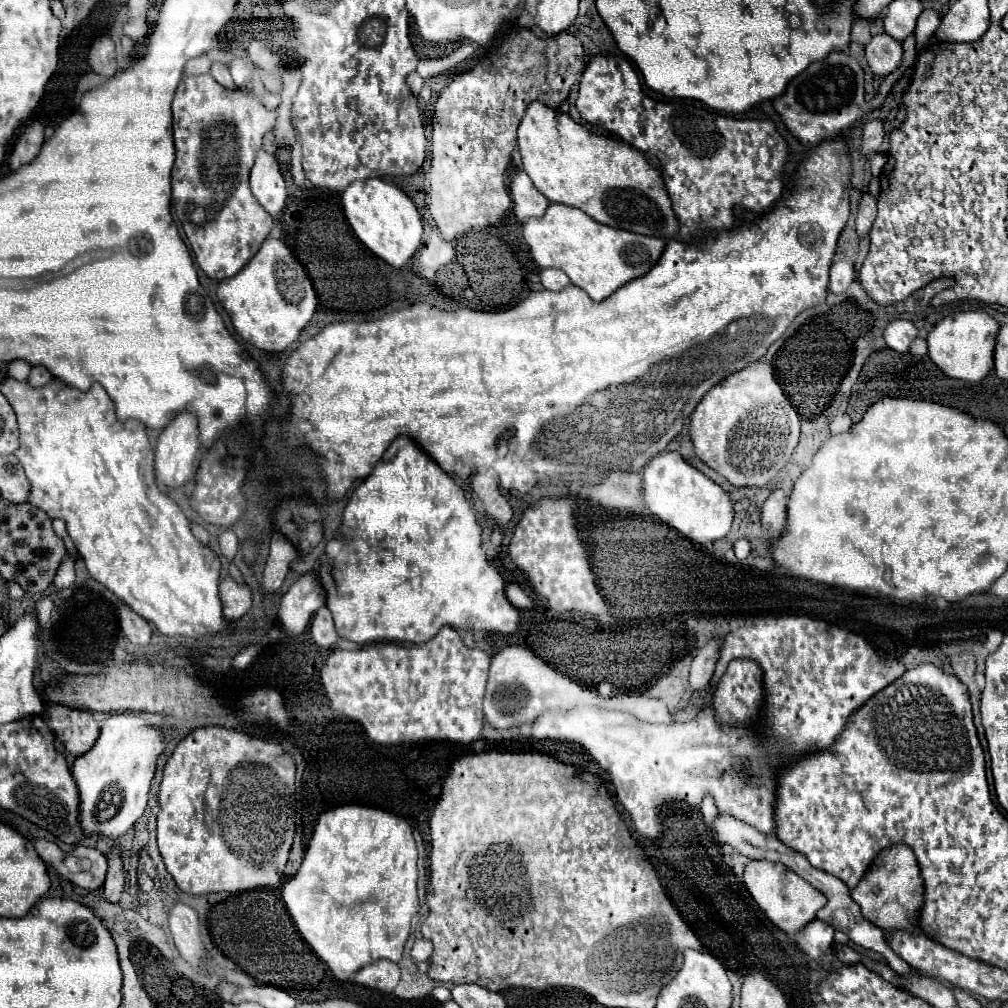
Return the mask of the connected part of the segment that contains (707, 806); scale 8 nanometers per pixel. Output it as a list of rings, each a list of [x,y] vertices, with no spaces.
[[[706,795],[703,802],[700,804],[700,811],[709,825],[714,821],[714,816],[716,816],[716,805],[714,799],[710,795]]]

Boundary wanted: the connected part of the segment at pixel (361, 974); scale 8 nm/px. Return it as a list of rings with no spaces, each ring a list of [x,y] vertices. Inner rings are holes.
[[[378,960],[354,974],[354,980],[358,984],[378,988],[382,992],[392,992],[400,980],[400,968],[396,962],[390,960]]]

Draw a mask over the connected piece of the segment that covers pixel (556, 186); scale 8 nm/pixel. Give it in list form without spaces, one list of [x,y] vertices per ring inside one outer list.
[[[532,102],[518,126],[518,146],[524,172],[538,190],[550,200],[580,208],[592,220],[646,234],[654,238],[674,238],[678,220],[672,210],[662,174],[634,146],[588,132],[560,110],[548,110],[540,102]]]

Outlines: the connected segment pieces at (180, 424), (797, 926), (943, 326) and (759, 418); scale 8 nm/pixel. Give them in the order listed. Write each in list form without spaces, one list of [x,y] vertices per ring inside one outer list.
[[[180,412],[176,418],[162,430],[158,444],[156,444],[156,480],[164,488],[178,488],[184,482],[196,476],[194,458],[200,450],[198,442],[198,420],[192,412]]]
[[[750,860],[744,872],[744,882],[748,892],[764,910],[764,914],[772,920],[772,924],[776,924],[786,934],[800,932],[808,922],[816,918],[816,912],[826,904],[826,896],[820,890],[814,890],[810,882],[806,882],[780,862]]]
[[[978,310],[956,312],[940,320],[930,332],[928,356],[948,378],[958,378],[970,384],[978,384],[994,368],[994,346],[996,346],[998,330],[1000,324],[986,312],[978,312]]]
[[[760,360],[714,386],[690,416],[690,440],[696,456],[736,488],[766,486],[786,466],[798,438],[800,416],[774,380],[772,366]]]

